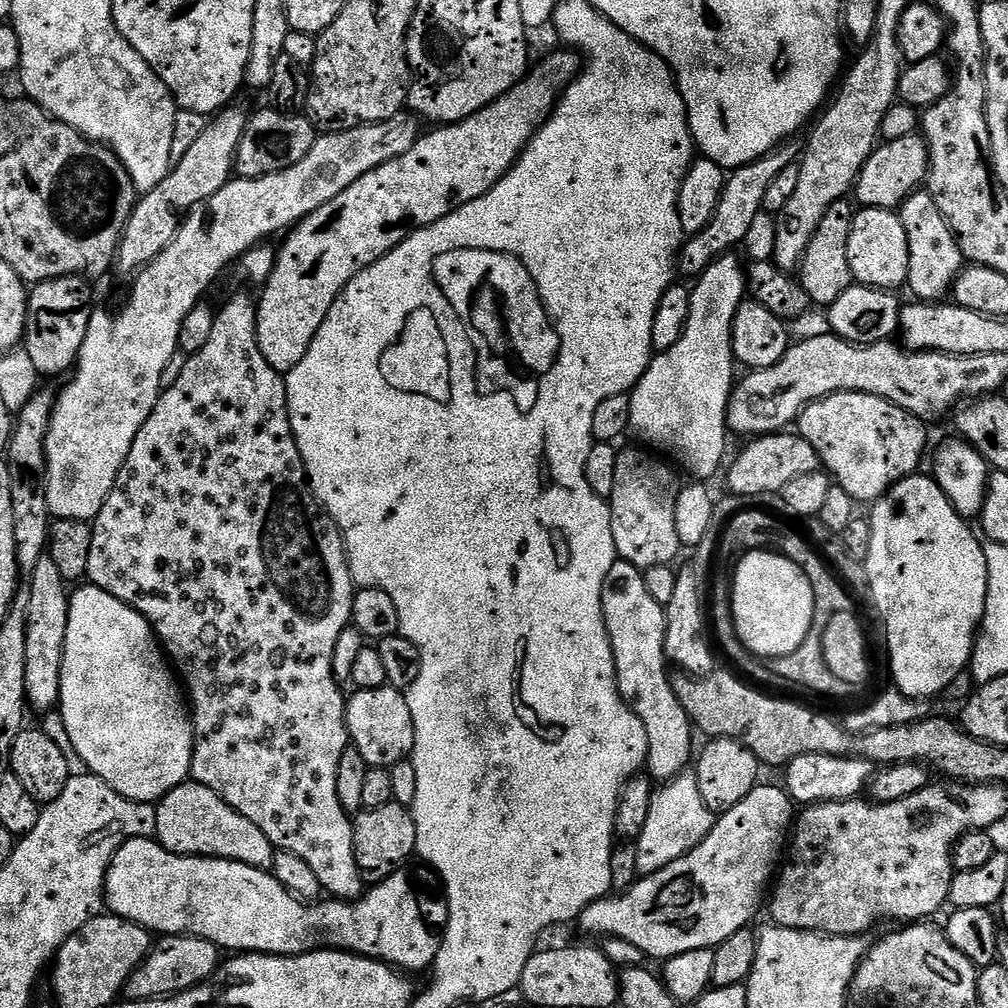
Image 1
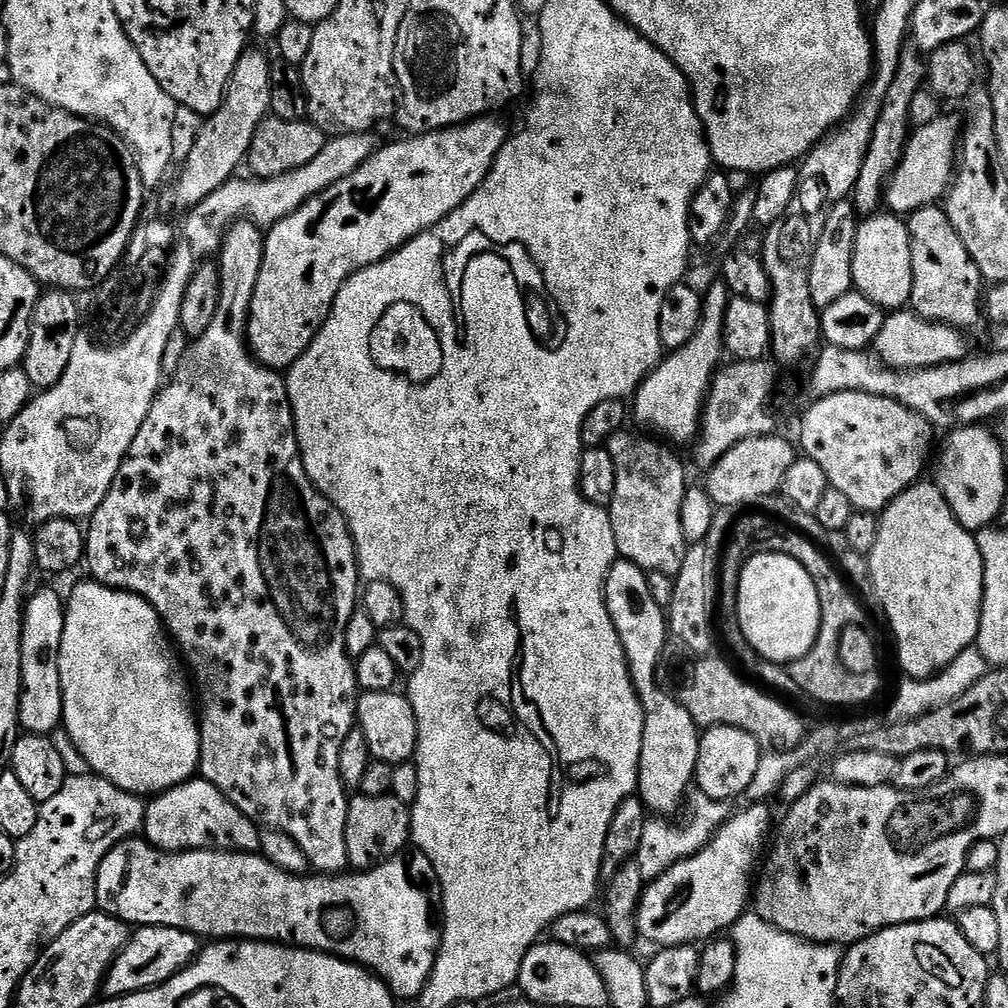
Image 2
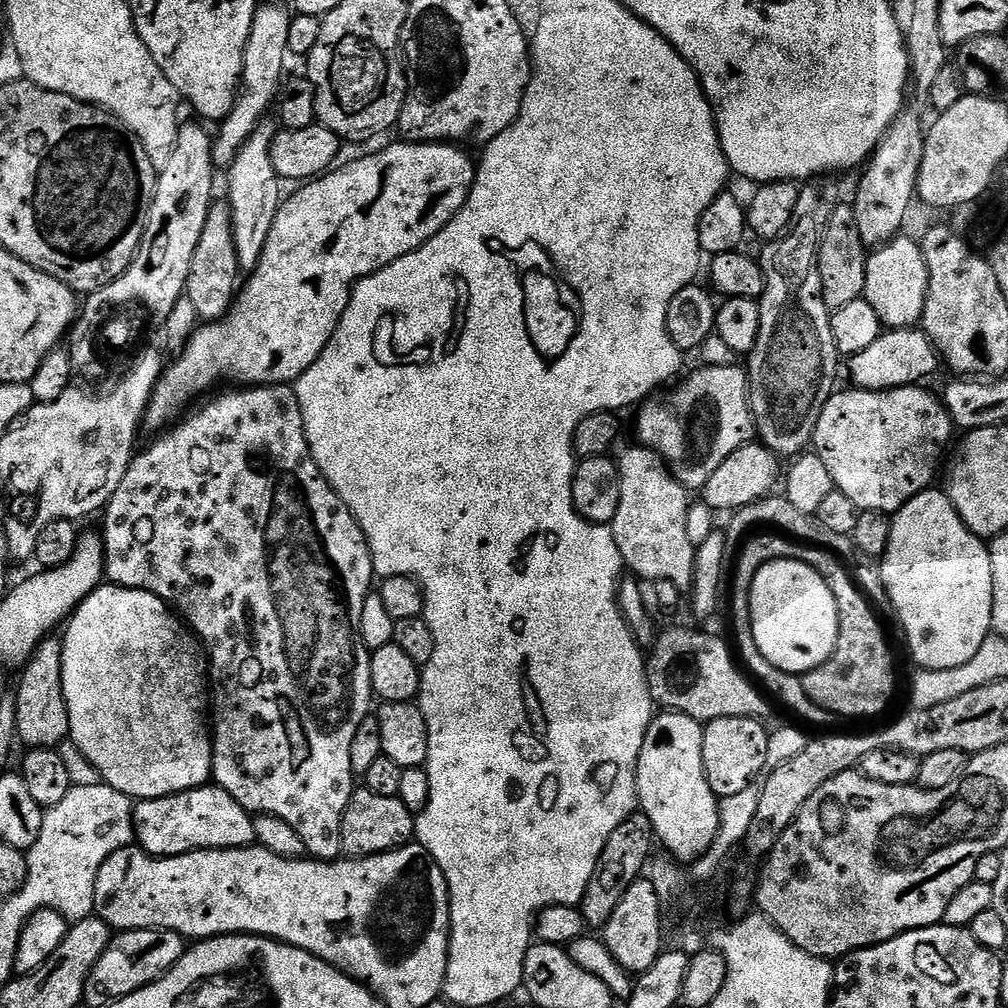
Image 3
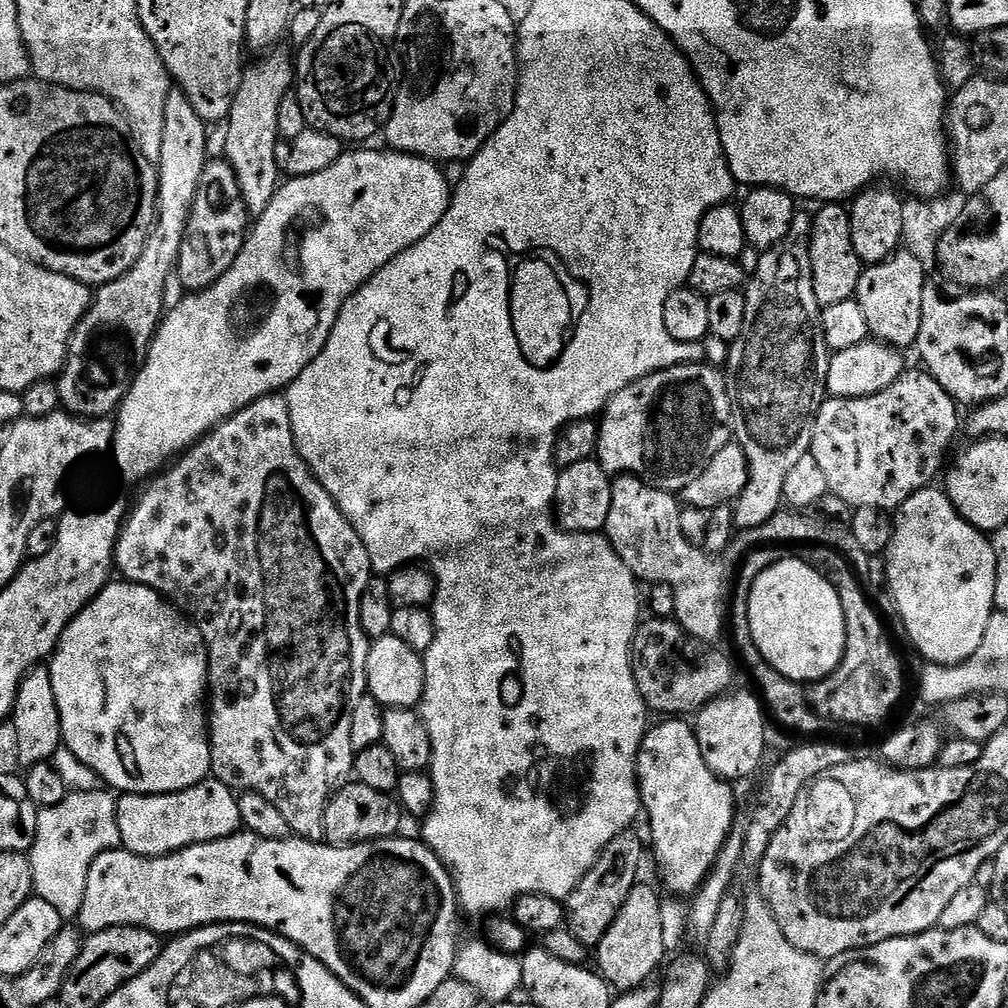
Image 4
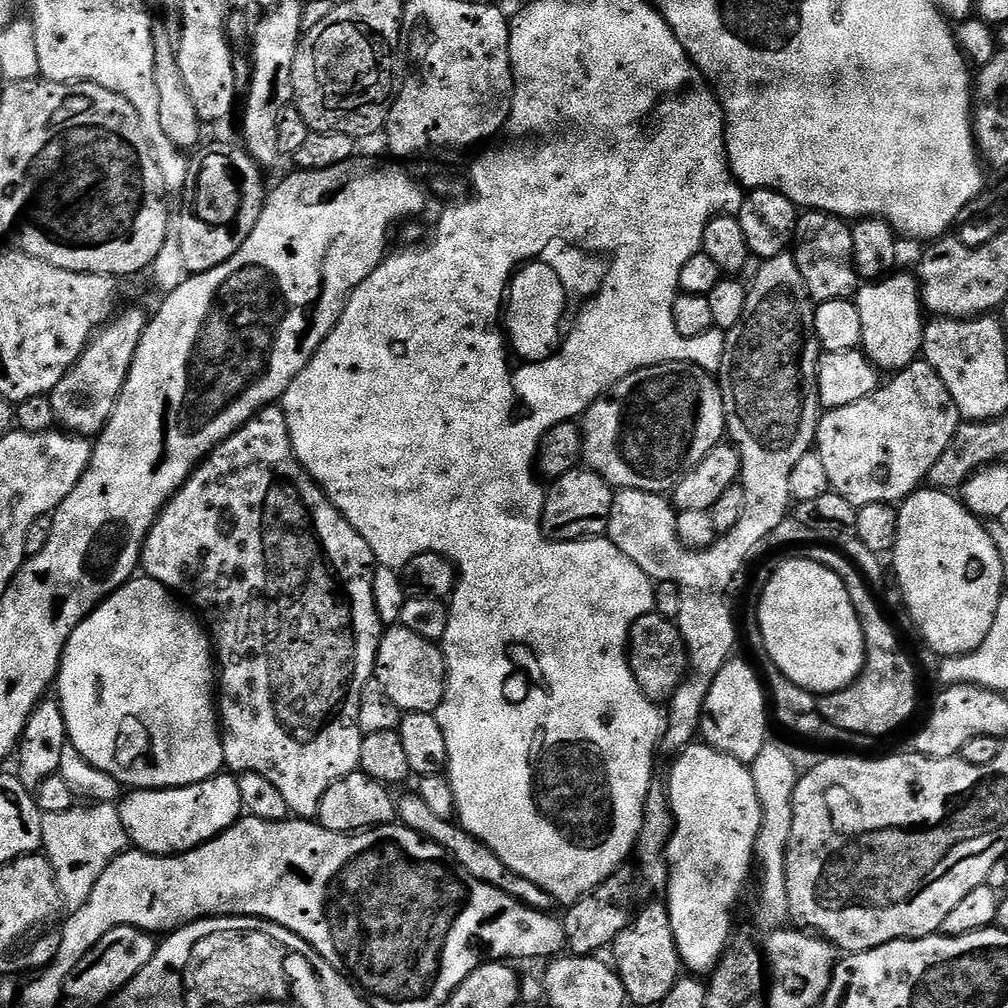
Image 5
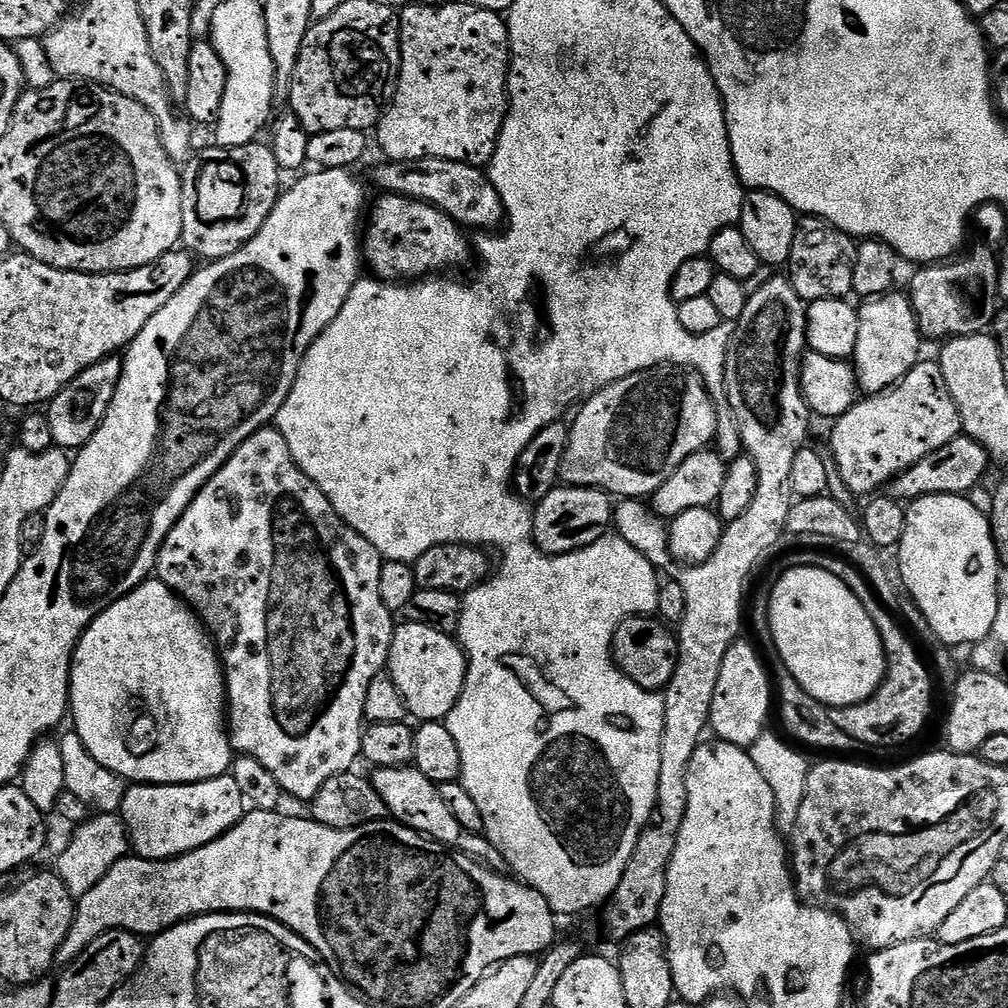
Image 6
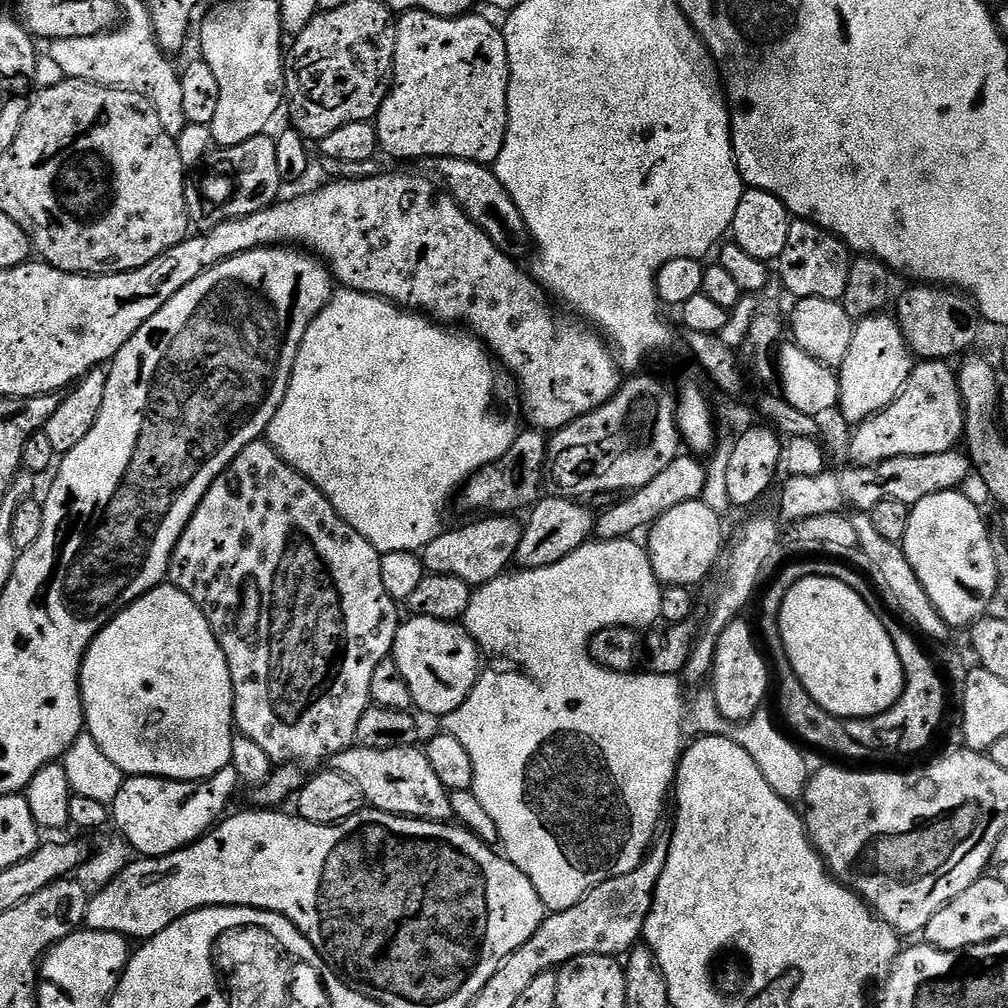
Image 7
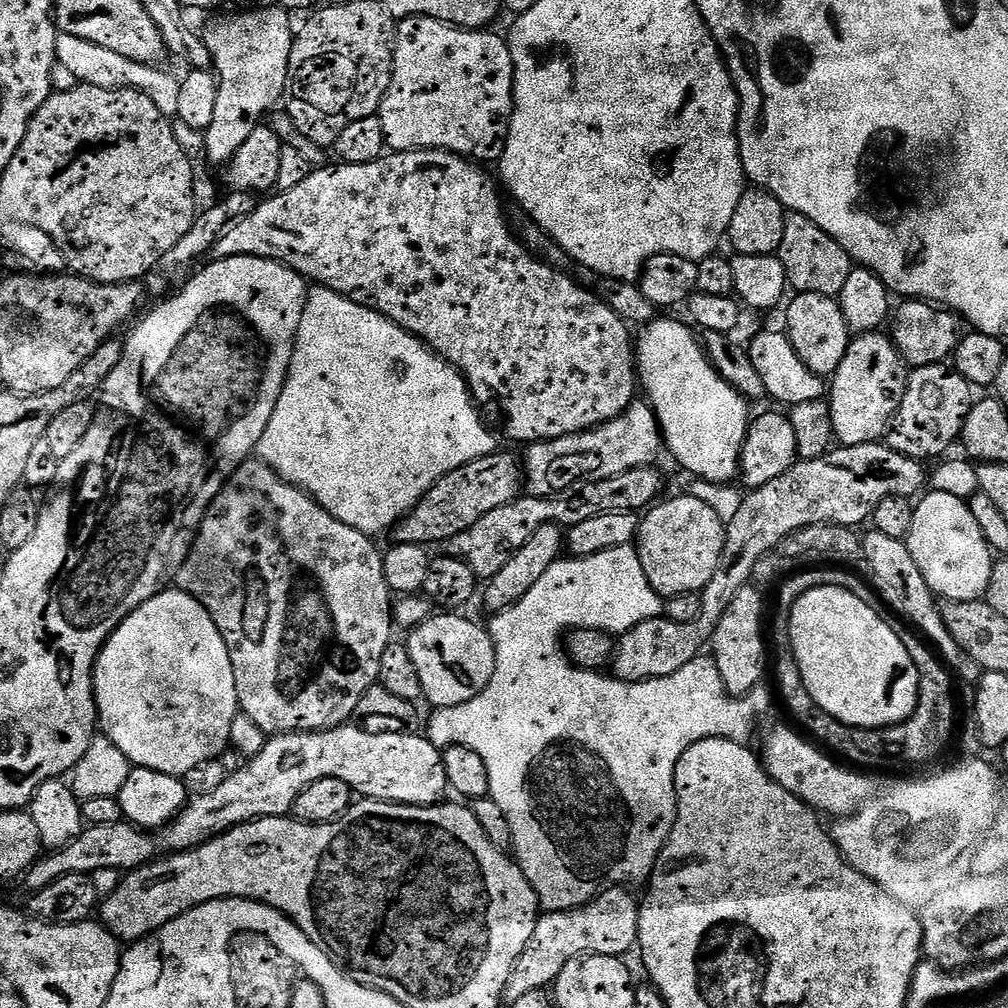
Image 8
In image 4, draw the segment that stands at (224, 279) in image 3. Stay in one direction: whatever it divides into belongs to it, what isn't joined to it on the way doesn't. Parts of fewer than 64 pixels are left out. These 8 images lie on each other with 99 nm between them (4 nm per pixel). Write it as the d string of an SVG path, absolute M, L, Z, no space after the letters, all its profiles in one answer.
M209 159L198 182L198 194L194 198L192 213L186 226L184 241L175 273L189 293L202 292L226 274L234 266L244 241L250 231L250 213L242 198L238 178L227 159Z

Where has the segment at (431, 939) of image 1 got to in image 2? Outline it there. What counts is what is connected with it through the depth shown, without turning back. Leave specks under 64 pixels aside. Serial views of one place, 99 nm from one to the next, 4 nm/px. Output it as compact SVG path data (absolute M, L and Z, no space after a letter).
M129 838L123 840L114 850L102 858L96 875L96 907L101 912L117 916L129 926L147 926L157 924L163 928L180 928L184 932L192 932L201 938L243 938L245 940L262 940L265 942L279 942L297 948L311 948L314 952L326 952L340 957L342 960L351 960L362 968L377 975L397 1001L415 1001L423 994L424 988L428 985L428 979L432 977L432 971L436 965L436 956L440 952L442 939L442 928L438 923L438 908L432 905L432 892L434 896L434 884L436 872L432 868L430 858L423 856L418 850L408 850L399 856L382 862L376 868L367 870L352 870L347 874L309 874L306 876L295 876L289 872L282 871L270 861L265 860L259 854L247 852L217 852L215 850L193 850L191 852L161 852L160 849L152 847L143 838Z

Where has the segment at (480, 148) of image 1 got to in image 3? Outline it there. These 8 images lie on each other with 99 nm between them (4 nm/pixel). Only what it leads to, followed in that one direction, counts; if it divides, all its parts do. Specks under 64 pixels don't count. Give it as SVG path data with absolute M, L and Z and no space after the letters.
M399 142L392 144L389 148L384 148L381 152L372 152L369 156L364 156L361 160L352 160L345 168L337 167L329 170L323 176L305 183L292 197L285 199L281 203L280 209L276 211L274 226L270 226L270 234L266 238L266 244L262 250L262 256L256 268L251 269L248 281L243 281L242 287L237 291L231 307L224 313L219 322L204 322L195 329L186 340L186 343L179 353L180 360L176 360L172 365L163 369L162 375L156 382L156 388L152 391L152 399L148 401L148 409L144 413L143 423L145 425L160 430L169 422L175 421L181 415L180 407L188 404L192 396L214 384L220 384L223 380L233 380L236 386L263 386L266 384L291 385L297 378L314 363L320 352L328 344L328 339L332 336L332 331L336 328L336 323L340 321L340 316L348 304L348 298L356 287L356 281L364 279L371 272L384 268L390 262L410 254L415 248L421 248L427 240L434 238L444 227L462 210L466 202L468 192L476 180L476 164L464 153L463 147L451 142L433 142L431 144L418 144L415 142Z

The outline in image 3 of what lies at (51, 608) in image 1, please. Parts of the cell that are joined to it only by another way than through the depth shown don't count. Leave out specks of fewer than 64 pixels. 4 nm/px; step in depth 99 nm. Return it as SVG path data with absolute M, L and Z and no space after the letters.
M44 638L33 649L23 665L20 685L14 688L16 697L16 736L28 748L56 748L69 739L68 711L62 690L62 654L64 645L59 639Z

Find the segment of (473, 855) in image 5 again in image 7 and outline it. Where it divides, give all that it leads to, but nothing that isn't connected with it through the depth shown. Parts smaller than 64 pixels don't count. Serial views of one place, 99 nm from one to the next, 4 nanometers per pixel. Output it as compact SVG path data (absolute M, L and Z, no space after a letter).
M353 746L344 752L339 752L334 758L335 771L346 774L350 782L358 785L362 790L365 801L371 807L389 812L395 816L413 816L416 820L438 820L448 822L453 819L452 802L447 788L438 782L438 774L434 774L434 766L430 766L427 751L419 747L391 748L390 750L374 750L373 748L361 748Z

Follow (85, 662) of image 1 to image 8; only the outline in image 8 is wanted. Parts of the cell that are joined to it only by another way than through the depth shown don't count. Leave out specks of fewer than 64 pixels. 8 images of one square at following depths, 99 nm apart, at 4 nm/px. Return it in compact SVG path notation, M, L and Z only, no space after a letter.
M161 590L156 593L154 598L150 598L142 606L138 606L138 610L130 613L114 630L112 637L104 643L104 649L101 650L100 657L96 659L94 673L96 714L103 735L108 736L110 742L114 742L114 746L118 746L118 750L122 750L122 754L126 754L129 765L158 770L162 774L184 778L187 777L187 772L202 767L207 760L214 759L223 748L229 747L230 726L238 714L238 705L236 703L236 687L234 686L234 666L230 662L230 650L226 650L226 642L222 638L218 626L214 626L214 618L210 618L208 611L190 594L179 590L168 591Z

